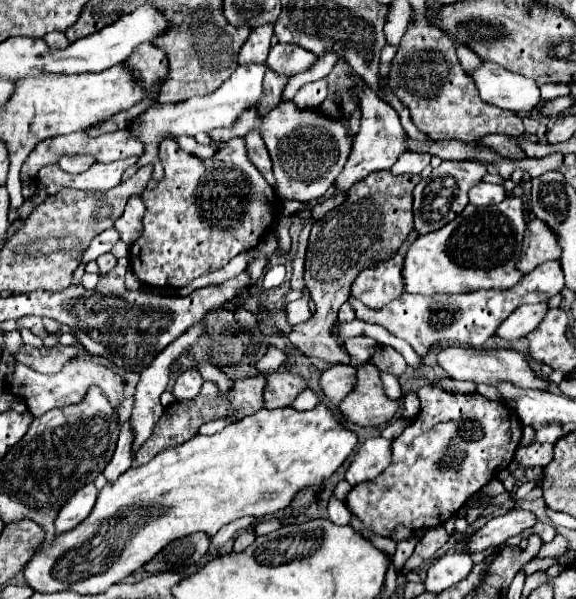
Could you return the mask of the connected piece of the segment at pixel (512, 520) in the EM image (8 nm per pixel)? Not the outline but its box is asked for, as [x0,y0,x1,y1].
[466,509,536,555]

